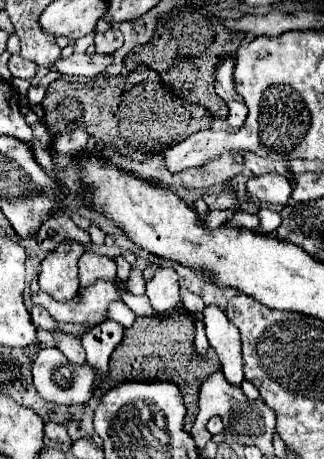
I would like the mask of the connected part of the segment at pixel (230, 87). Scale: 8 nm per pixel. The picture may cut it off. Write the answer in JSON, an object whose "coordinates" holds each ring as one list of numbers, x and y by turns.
{"coordinates":[[226,60,218,72,216,72,216,94,222,98,222,100,242,100,242,96,234,90,234,84,232,84,232,72,234,72,234,62,232,60]]}

